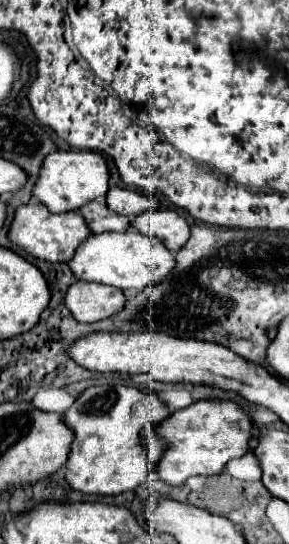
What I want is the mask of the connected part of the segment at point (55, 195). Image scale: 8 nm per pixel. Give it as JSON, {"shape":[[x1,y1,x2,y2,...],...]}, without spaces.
{"shape":[[55,151,49,153,41,165,33,197,39,199,49,211,65,213,77,211,85,203,99,199,109,189,109,169,105,159,93,151]]}

